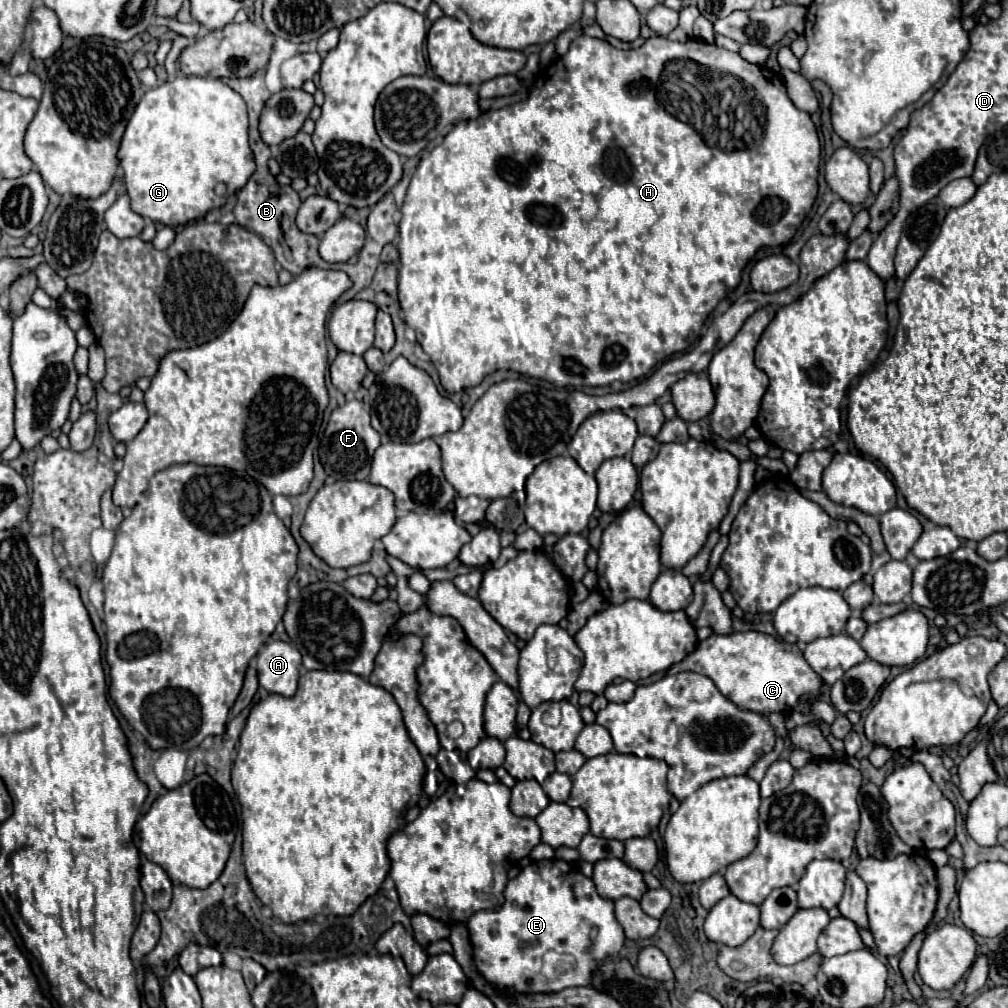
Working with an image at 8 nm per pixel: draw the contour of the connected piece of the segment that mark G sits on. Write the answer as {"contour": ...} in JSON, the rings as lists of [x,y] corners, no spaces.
{"contour":[[[176,77],[172,81],[166,81],[160,87],[154,87],[150,91],[146,91],[144,97],[140,99],[140,103],[136,105],[136,109],[134,109],[134,113],[132,113],[128,125],[126,125],[122,145],[120,145],[120,151],[118,151],[118,159],[120,159],[120,165],[124,169],[124,185],[126,185],[126,191],[128,191],[130,199],[132,199],[132,209],[138,215],[150,217],[152,221],[162,223],[162,225],[186,225],[186,223],[206,215],[212,207],[222,207],[230,195],[234,195],[238,189],[244,187],[244,183],[248,181],[248,177],[256,169],[254,167],[254,155],[252,155],[252,149],[248,145],[246,103],[240,97],[240,93],[236,93],[226,83],[222,83],[218,79],[212,79],[212,77]]]}

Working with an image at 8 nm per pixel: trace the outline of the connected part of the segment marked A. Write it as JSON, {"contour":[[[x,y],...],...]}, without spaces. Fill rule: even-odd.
{"contour":[[[272,641],[258,651],[258,681],[260,685],[284,697],[292,697],[298,687],[302,657],[294,643]]]}

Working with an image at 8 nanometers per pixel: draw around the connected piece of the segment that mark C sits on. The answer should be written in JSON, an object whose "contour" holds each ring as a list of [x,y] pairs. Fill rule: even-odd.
{"contour":[[[734,631],[728,635],[712,633],[706,641],[682,661],[684,671],[696,671],[714,681],[720,693],[744,711],[760,715],[782,713],[788,715],[796,709],[798,701],[806,695],[808,703],[820,699],[822,677],[806,663],[798,645],[784,643],[760,631]]]}

